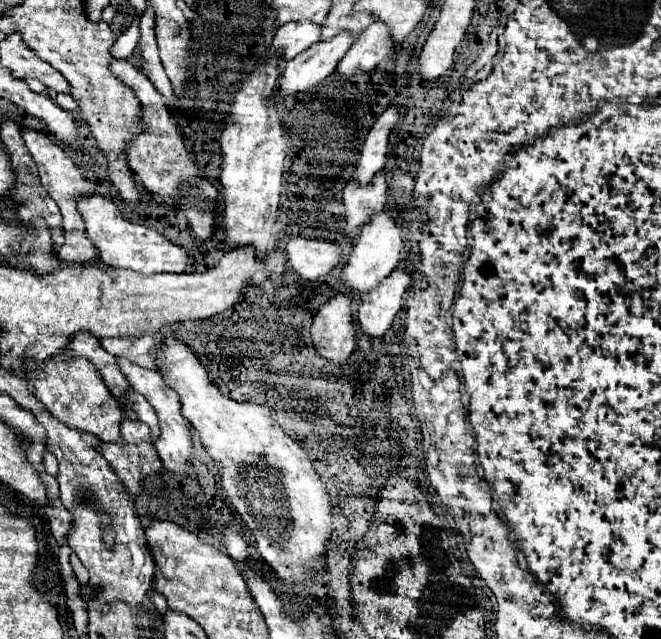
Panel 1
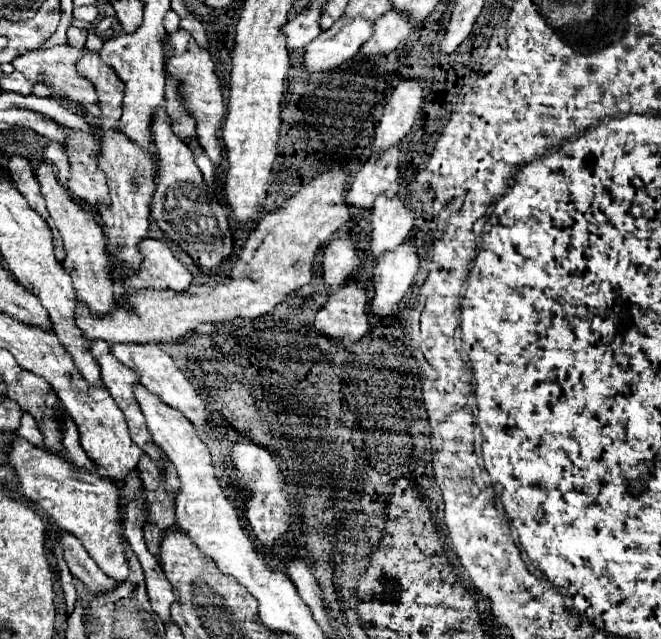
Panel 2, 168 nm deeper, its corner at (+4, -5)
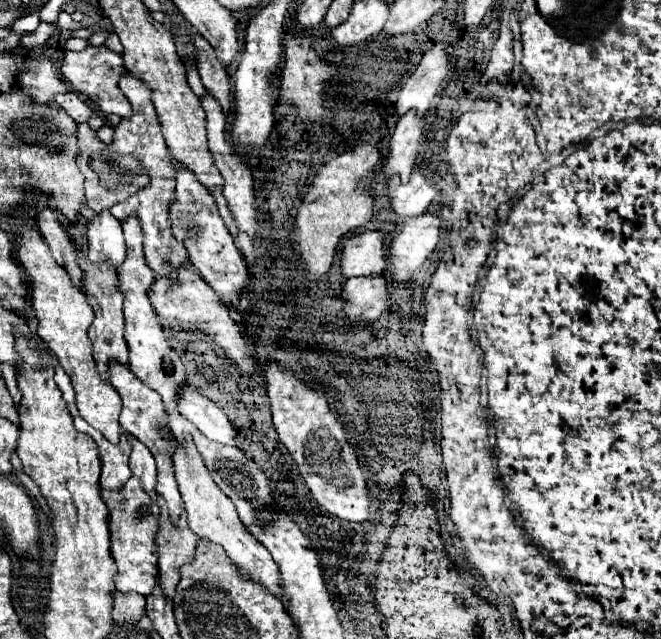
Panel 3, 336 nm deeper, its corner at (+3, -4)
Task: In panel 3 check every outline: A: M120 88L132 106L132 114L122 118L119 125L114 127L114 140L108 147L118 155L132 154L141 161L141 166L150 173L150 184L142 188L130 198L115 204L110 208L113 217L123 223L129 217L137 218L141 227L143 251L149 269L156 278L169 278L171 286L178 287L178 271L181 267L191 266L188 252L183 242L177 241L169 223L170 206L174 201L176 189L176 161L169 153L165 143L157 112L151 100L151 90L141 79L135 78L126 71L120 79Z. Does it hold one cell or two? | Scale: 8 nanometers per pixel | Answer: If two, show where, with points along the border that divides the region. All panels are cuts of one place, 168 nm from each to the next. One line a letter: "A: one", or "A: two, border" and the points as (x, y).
A: one

